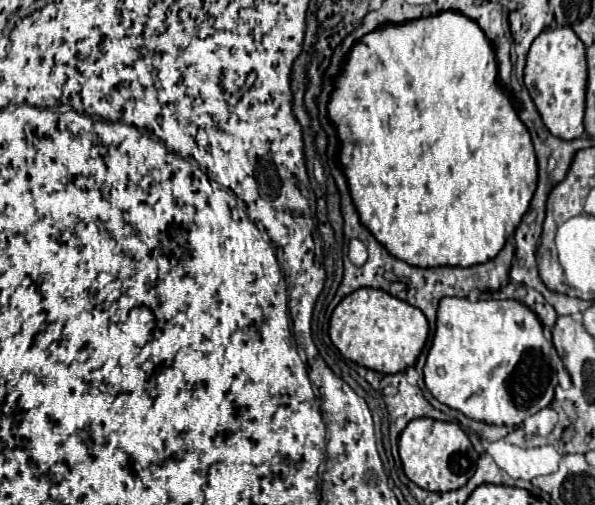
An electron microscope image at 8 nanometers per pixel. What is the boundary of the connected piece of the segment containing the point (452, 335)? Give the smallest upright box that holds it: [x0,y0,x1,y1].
[424,297,558,427]

